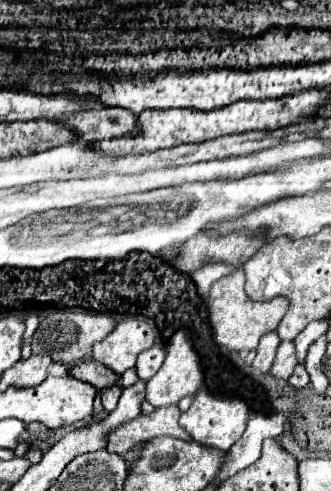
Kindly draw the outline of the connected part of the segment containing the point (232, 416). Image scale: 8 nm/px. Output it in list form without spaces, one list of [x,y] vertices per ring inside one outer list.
[[[199,390],[193,396],[189,410],[181,414],[179,424],[187,434],[191,434],[195,442],[201,442],[219,450],[229,450],[241,438],[247,424],[247,416],[249,416],[247,404],[241,398],[219,398],[209,394],[207,390]]]

